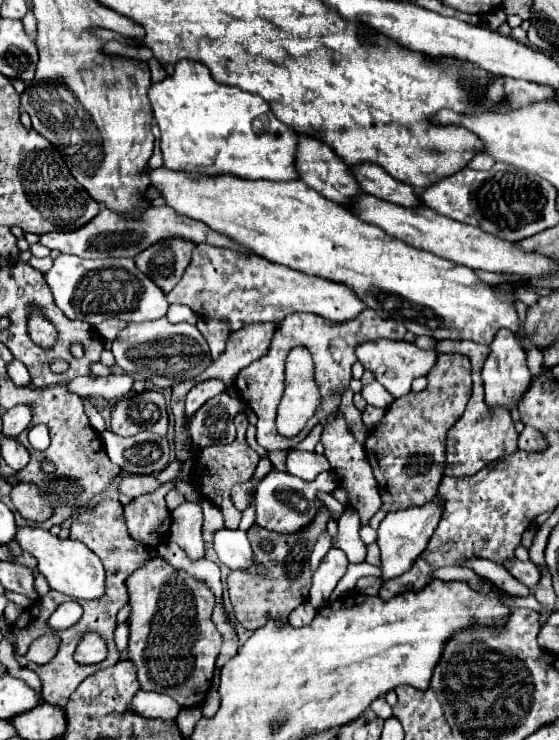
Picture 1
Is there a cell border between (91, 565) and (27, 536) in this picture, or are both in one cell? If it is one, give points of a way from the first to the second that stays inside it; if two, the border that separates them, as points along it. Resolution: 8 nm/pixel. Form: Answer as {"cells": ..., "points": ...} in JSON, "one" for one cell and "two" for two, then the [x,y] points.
{"cells":"one","points":[[67,559]]}

